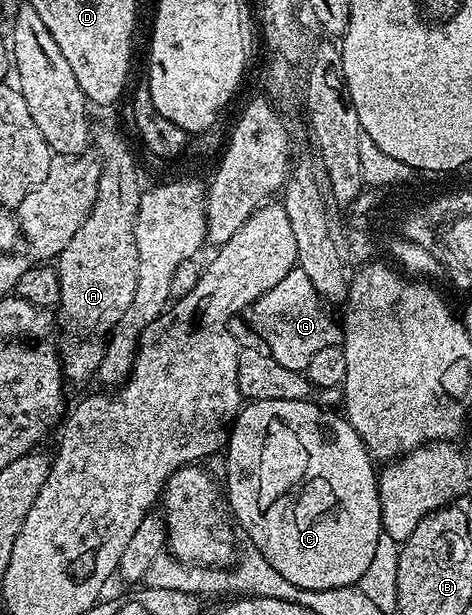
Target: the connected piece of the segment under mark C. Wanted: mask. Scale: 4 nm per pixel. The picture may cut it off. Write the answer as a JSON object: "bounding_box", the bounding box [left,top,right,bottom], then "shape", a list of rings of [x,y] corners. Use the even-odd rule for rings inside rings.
{"bounding_box":[226,399,382,590],"shape":[[[299,399],[298,401],[248,401],[241,406],[240,411],[236,415],[236,420],[232,422],[232,430],[228,433],[228,442],[226,444],[226,456],[228,455],[228,487],[226,483],[226,498],[231,511],[234,516],[235,522],[238,524],[239,530],[245,531],[248,534],[247,542],[251,546],[260,551],[262,557],[266,559],[286,579],[290,581],[291,585],[296,585],[298,589],[308,590],[326,590],[326,589],[338,589],[339,586],[350,586],[352,584],[359,584],[360,578],[363,573],[369,568],[370,561],[373,560],[374,549],[377,548],[378,537],[382,532],[380,526],[380,485],[378,482],[378,471],[374,466],[374,460],[369,455],[366,445],[362,441],[362,437],[358,437],[356,430],[348,423],[347,418],[343,414],[337,413],[335,410],[327,407],[321,407],[315,401],[309,401],[308,399]]]}

